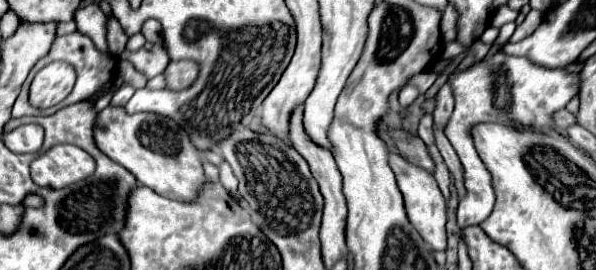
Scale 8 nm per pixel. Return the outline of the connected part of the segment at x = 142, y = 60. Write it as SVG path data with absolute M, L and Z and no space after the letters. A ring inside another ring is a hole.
M159 42L153 46L153 50L137 50L137 52L131 52L131 50L125 50L121 54L123 60L129 60L131 64L137 64L139 72L143 72L147 78L153 78L157 76L159 72L163 74L163 70L167 68L169 64L169 54L165 50L165 46ZM161 64L161 68L159 68Z

